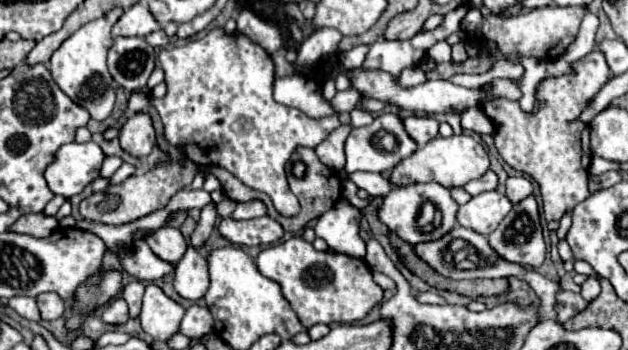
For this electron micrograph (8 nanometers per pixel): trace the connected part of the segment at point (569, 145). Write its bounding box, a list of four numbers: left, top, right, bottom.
[482,50,610,220]

